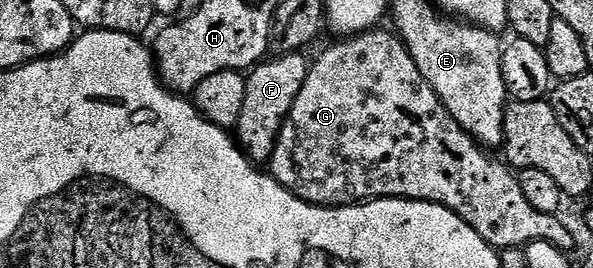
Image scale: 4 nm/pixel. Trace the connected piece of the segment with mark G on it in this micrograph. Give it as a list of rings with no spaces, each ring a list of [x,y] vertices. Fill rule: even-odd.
[[[376,27],[367,30],[366,33],[357,33],[352,37],[336,40],[336,45],[329,46],[316,61],[310,62],[305,87],[301,87],[301,95],[297,95],[297,103],[293,103],[289,115],[283,118],[283,126],[269,162],[271,176],[285,188],[296,193],[298,197],[308,201],[310,205],[330,205],[332,207],[354,205],[364,201],[373,201],[380,197],[401,197],[408,201],[432,201],[434,205],[444,205],[449,211],[456,213],[462,221],[469,223],[469,227],[473,227],[473,231],[477,231],[477,235],[481,235],[481,239],[485,239],[485,243],[496,251],[518,245],[526,247],[530,241],[548,241],[562,249],[574,250],[575,237],[558,221],[560,218],[554,213],[537,211],[537,207],[529,204],[529,199],[525,199],[525,195],[521,191],[521,183],[513,172],[512,166],[502,160],[499,162],[495,157],[490,157],[487,154],[490,152],[474,137],[470,137],[457,123],[457,119],[453,119],[453,115],[449,115],[449,111],[441,103],[437,91],[433,91],[433,87],[425,79],[425,75],[421,75],[421,71],[417,71],[417,63],[413,63],[411,52],[407,50],[407,46],[394,32],[391,33],[386,33],[383,27]]]

